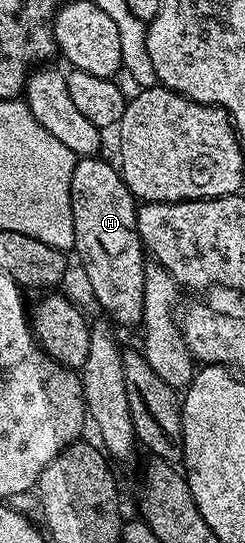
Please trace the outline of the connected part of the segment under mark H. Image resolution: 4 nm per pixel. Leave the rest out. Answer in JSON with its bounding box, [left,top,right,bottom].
[70,155,146,326]

